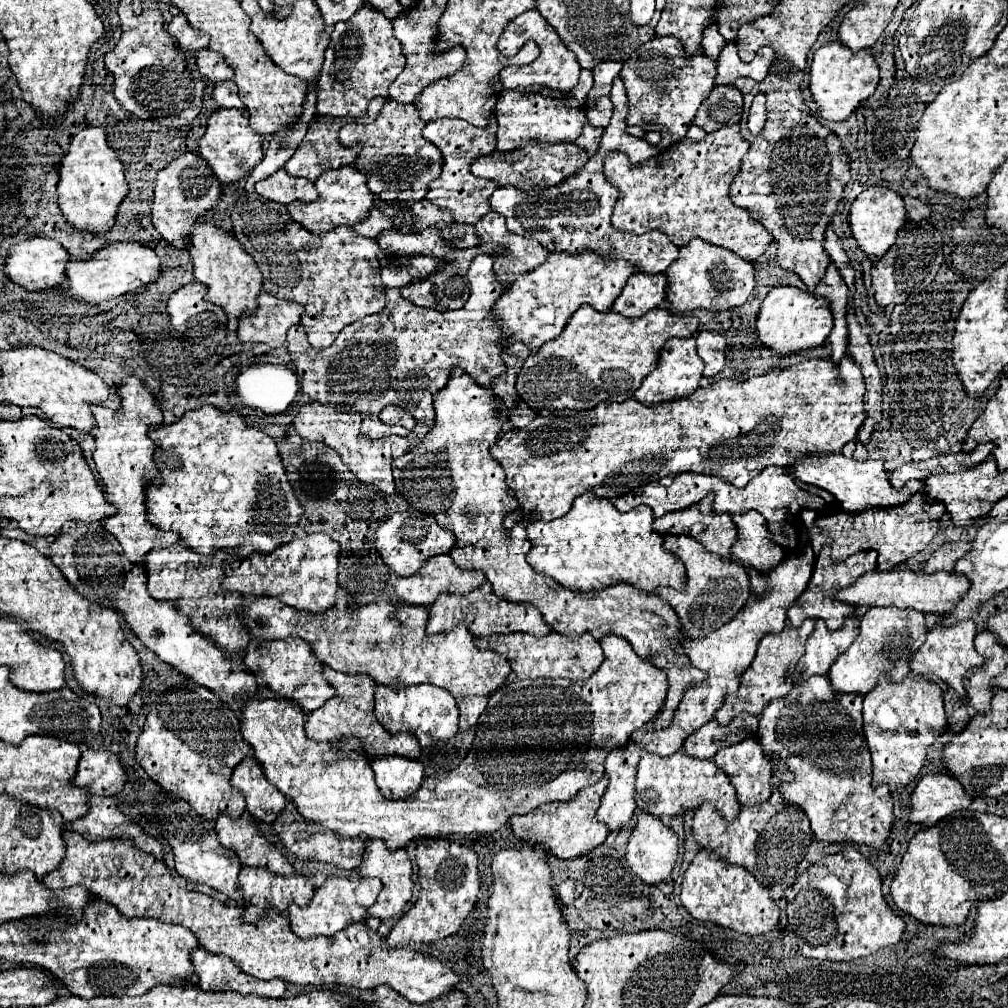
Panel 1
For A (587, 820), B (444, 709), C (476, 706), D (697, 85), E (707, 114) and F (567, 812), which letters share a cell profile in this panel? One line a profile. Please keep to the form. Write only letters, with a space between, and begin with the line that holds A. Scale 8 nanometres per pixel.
A F
B
C
D
E

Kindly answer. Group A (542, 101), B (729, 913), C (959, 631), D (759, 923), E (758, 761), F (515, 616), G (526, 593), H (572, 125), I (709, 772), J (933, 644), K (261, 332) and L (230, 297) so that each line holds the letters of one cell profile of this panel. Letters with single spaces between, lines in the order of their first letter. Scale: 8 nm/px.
A H
B D
C J
E
F
G
I
K
L

